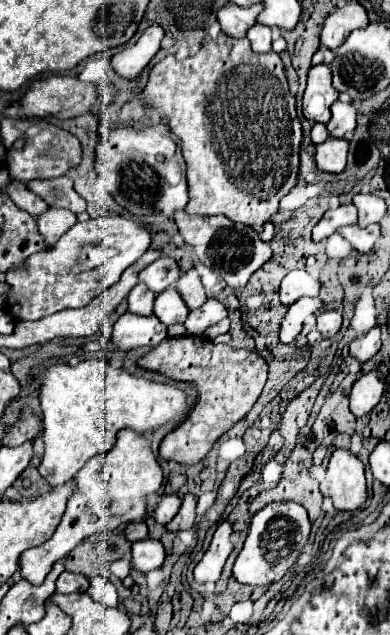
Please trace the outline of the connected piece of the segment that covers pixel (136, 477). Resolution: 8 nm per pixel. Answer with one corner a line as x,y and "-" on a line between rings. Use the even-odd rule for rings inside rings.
134,429
118,431
118,441
106,453
106,463
102,471
94,477
86,477
86,465
78,471
78,489
68,499
68,507
54,535
46,543
22,553
20,575
32,585
40,585
50,573
52,565
58,559
66,557
82,539
98,533
110,533
120,525
140,521
146,513
146,497
162,487
162,479
164,475
156,461
156,455
150,449
150,441
144,435
138,435

